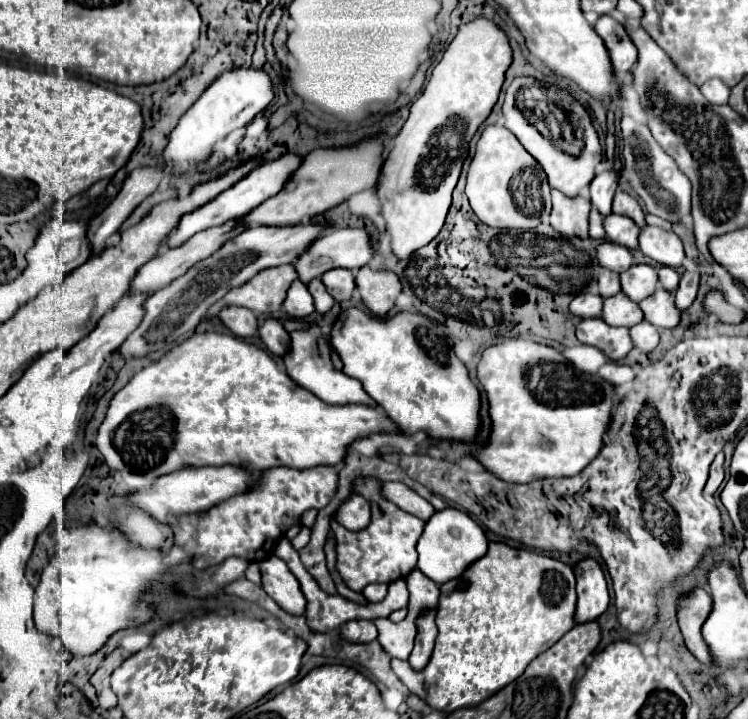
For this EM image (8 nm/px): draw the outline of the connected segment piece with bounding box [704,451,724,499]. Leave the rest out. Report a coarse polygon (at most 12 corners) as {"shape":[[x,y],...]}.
{"shape":[[724,451],[710,465],[704,497],[712,499],[724,481]]}

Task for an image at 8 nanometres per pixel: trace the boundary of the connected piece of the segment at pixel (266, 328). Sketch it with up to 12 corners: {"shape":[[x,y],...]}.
{"shape":[[266,317],[258,327],[270,353],[284,355],[290,335],[278,319]]}

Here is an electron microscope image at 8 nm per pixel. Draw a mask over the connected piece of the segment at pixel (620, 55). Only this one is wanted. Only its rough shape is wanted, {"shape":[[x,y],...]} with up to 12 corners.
{"shape":[[602,15],[594,29],[604,39],[614,73],[632,71],[636,47],[622,23]]}

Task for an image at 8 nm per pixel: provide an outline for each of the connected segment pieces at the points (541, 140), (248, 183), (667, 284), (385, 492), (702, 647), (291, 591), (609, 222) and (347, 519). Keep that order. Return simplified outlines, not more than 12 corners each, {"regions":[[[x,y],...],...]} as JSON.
{"regions":[[[516,77],[502,107],[504,125],[538,159],[554,189],[580,195],[602,161],[588,111],[582,115],[582,151],[570,155],[514,113]],[[286,153],[266,161],[182,217],[166,247],[242,217],[274,197],[300,167]],[[660,267],[660,283],[666,291],[678,287],[680,275],[672,267]],[[382,483],[382,497],[426,521],[434,513],[426,499],[404,483]],[[702,587],[680,597],[676,617],[684,643],[714,667],[700,633],[710,615]],[[260,561],[262,589],[288,613],[302,615],[306,597],[288,565]],[[626,215],[604,219],[606,237],[628,249],[638,247],[640,227]],[[350,495],[334,519],[358,531],[370,523],[370,501]]]}

